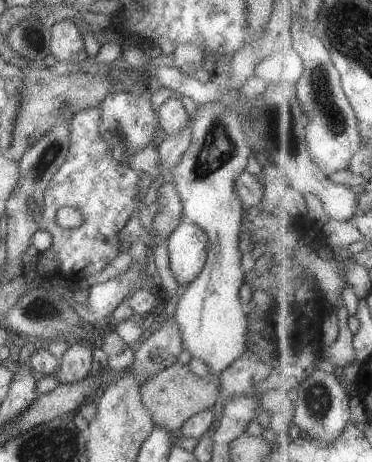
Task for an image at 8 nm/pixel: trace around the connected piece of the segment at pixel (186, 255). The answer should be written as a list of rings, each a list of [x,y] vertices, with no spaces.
[[[185,219],[169,235],[166,243],[170,269],[182,289],[204,269],[209,250],[208,236],[195,223]]]

